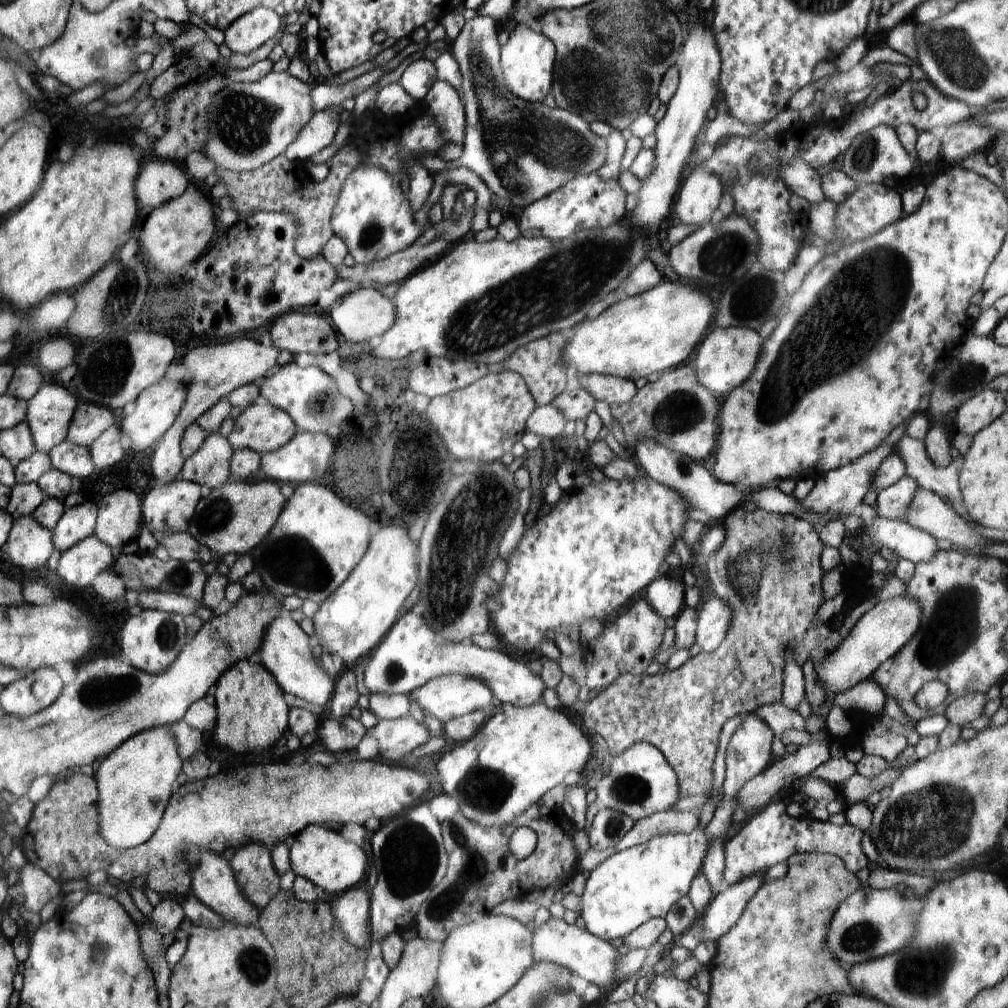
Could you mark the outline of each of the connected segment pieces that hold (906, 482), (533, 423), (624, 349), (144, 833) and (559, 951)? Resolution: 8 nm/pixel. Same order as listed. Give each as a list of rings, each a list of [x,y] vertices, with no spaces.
[[[904,475],[896,484],[879,490],[874,506],[876,516],[890,520],[905,520],[905,514],[918,488],[914,479]]]
[[[551,404],[543,407],[537,406],[527,420],[526,430],[535,432],[538,436],[547,437],[552,442],[557,442],[561,439],[567,422],[566,417]]]
[[[666,282],[652,288],[652,292],[646,291],[634,298],[626,298],[622,302],[614,302],[602,311],[595,320],[585,320],[576,330],[574,336],[568,339],[568,344],[563,350],[562,360],[568,366],[573,366],[576,371],[583,373],[598,373],[620,377],[626,380],[638,380],[642,376],[647,377],[652,372],[663,373],[664,370],[676,368],[678,364],[694,354],[696,340],[702,338],[706,328],[712,322],[714,306],[708,296],[702,294],[702,290],[696,290],[682,282]]]
[[[170,725],[133,736],[104,760],[97,774],[101,790],[101,825],[110,844],[124,850],[142,846],[159,830],[177,781],[185,770],[177,736]]]
[[[552,916],[539,928],[535,928],[533,948],[535,962],[548,961],[568,967],[583,985],[596,984],[602,993],[610,993],[623,980],[617,977],[621,948],[614,947],[610,941],[594,936],[588,929],[569,925],[558,916]]]

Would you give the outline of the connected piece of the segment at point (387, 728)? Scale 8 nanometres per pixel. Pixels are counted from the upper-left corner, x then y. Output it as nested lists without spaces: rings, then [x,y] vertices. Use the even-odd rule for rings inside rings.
[[[410,714],[397,719],[380,719],[367,734],[376,739],[379,756],[388,762],[398,762],[407,752],[431,738],[428,729]]]

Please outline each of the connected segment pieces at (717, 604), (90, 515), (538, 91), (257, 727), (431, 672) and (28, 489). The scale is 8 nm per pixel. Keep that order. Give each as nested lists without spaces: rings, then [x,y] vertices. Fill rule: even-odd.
[[[717,596],[698,607],[695,643],[704,652],[714,652],[732,626],[735,609]]]
[[[86,500],[80,506],[66,511],[54,531],[55,547],[64,554],[77,544],[96,534],[99,504]]]
[[[519,24],[509,31],[509,38],[502,48],[501,66],[507,87],[522,100],[542,103],[552,86],[552,67],[556,56],[554,43],[542,33]]]
[[[248,660],[238,661],[229,668],[218,684],[219,717],[217,727],[209,735],[208,752],[214,747],[223,751],[229,748],[234,754],[251,752],[254,748],[275,748],[274,742],[282,738],[288,728],[288,706],[276,681],[262,664],[250,665]]]
[[[411,610],[400,617],[374,654],[367,659],[364,663],[364,682],[374,694],[408,696],[415,688],[442,675],[462,675],[486,682],[503,707],[522,708],[542,702],[542,692],[546,688],[542,677],[532,673],[526,659],[500,652],[494,647],[492,650],[482,650],[470,639],[460,643],[447,641],[439,632],[433,631],[423,616]]]
[[[18,483],[13,488],[8,511],[16,519],[34,515],[47,497],[39,483]]]

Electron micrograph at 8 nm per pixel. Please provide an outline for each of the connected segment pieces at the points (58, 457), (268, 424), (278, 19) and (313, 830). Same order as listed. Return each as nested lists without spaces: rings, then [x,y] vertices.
[[[70,439],[64,441],[54,451],[49,452],[54,468],[62,472],[88,478],[96,472],[96,463],[92,456],[92,448],[76,444]]]
[[[258,398],[258,404],[251,404],[234,420],[228,437],[233,448],[250,449],[261,455],[278,451],[298,430],[295,420],[284,409]]]
[[[256,7],[246,15],[236,19],[225,31],[224,48],[228,52],[260,52],[264,44],[272,38],[280,38],[285,32],[282,28],[282,15],[274,9]]]
[[[311,825],[306,830],[295,836],[294,844],[289,848],[290,864],[292,872],[296,877],[302,877],[315,884],[321,892],[344,892],[346,888],[351,889],[354,884],[362,882],[362,874],[366,872],[366,856],[360,847],[354,842],[346,840],[337,829],[325,825]]]

